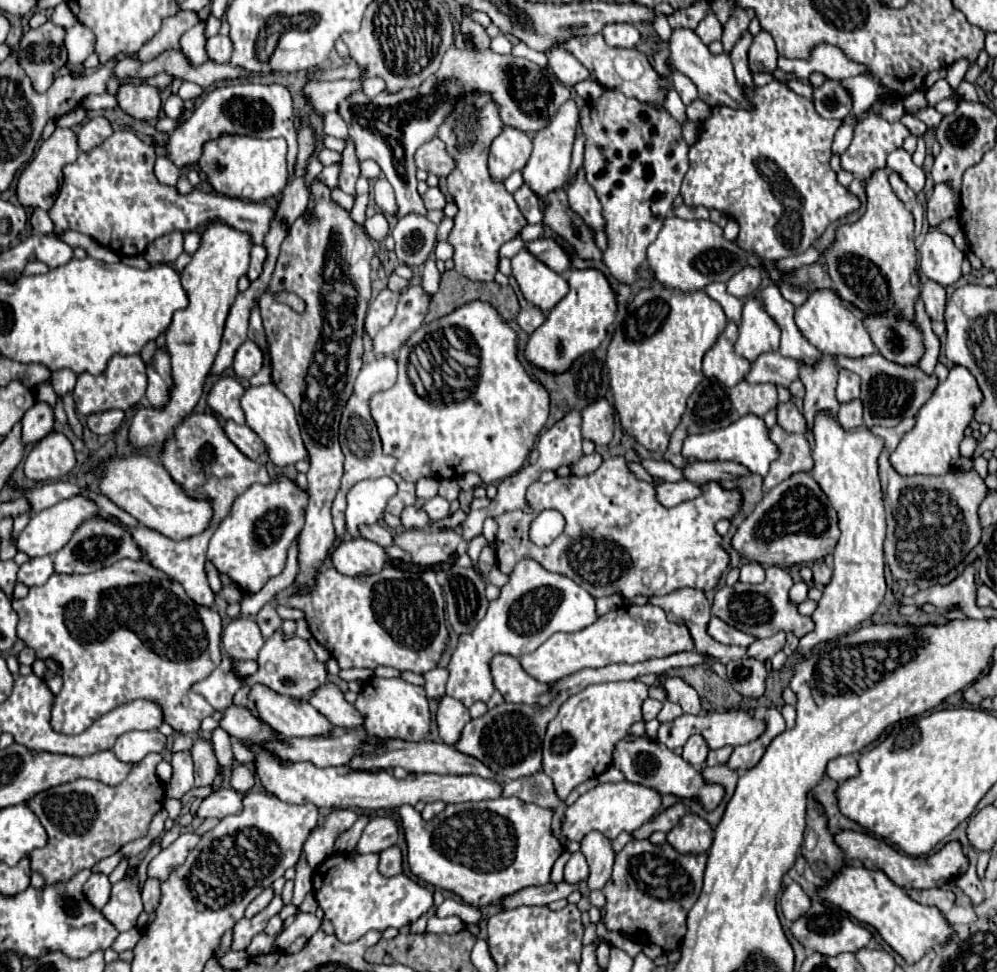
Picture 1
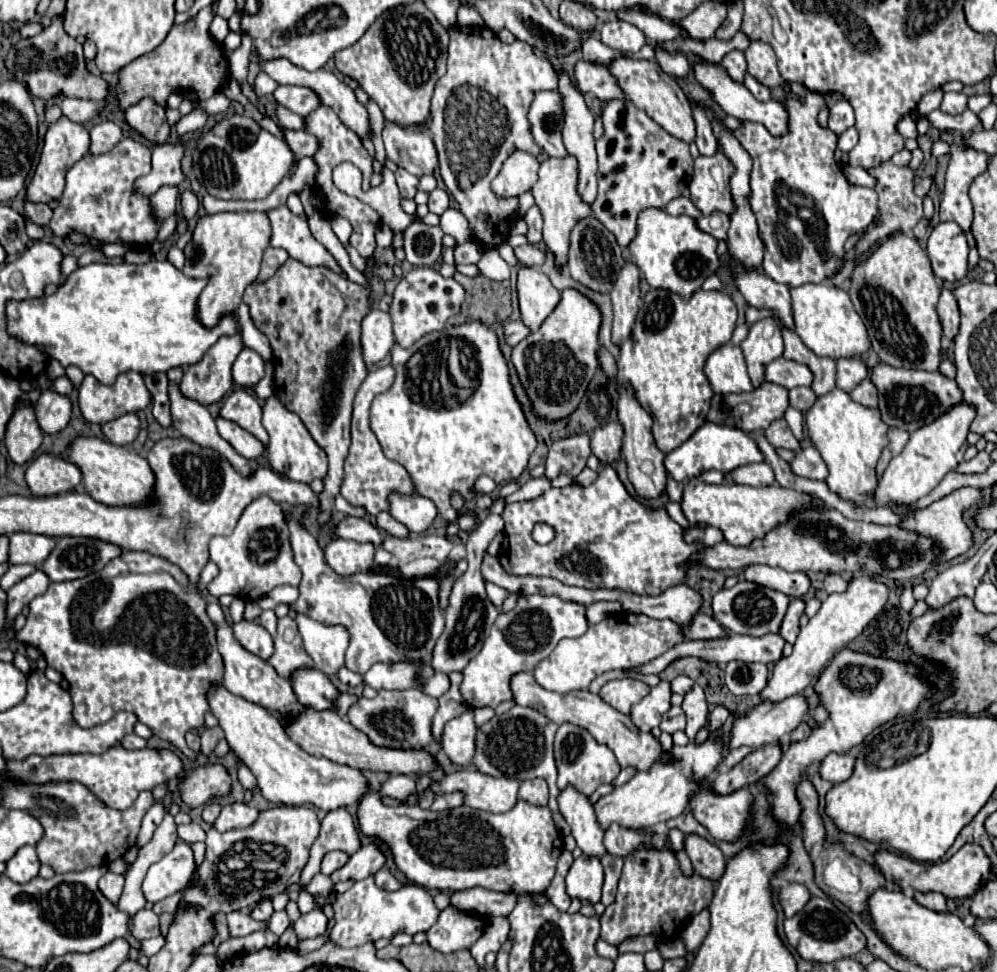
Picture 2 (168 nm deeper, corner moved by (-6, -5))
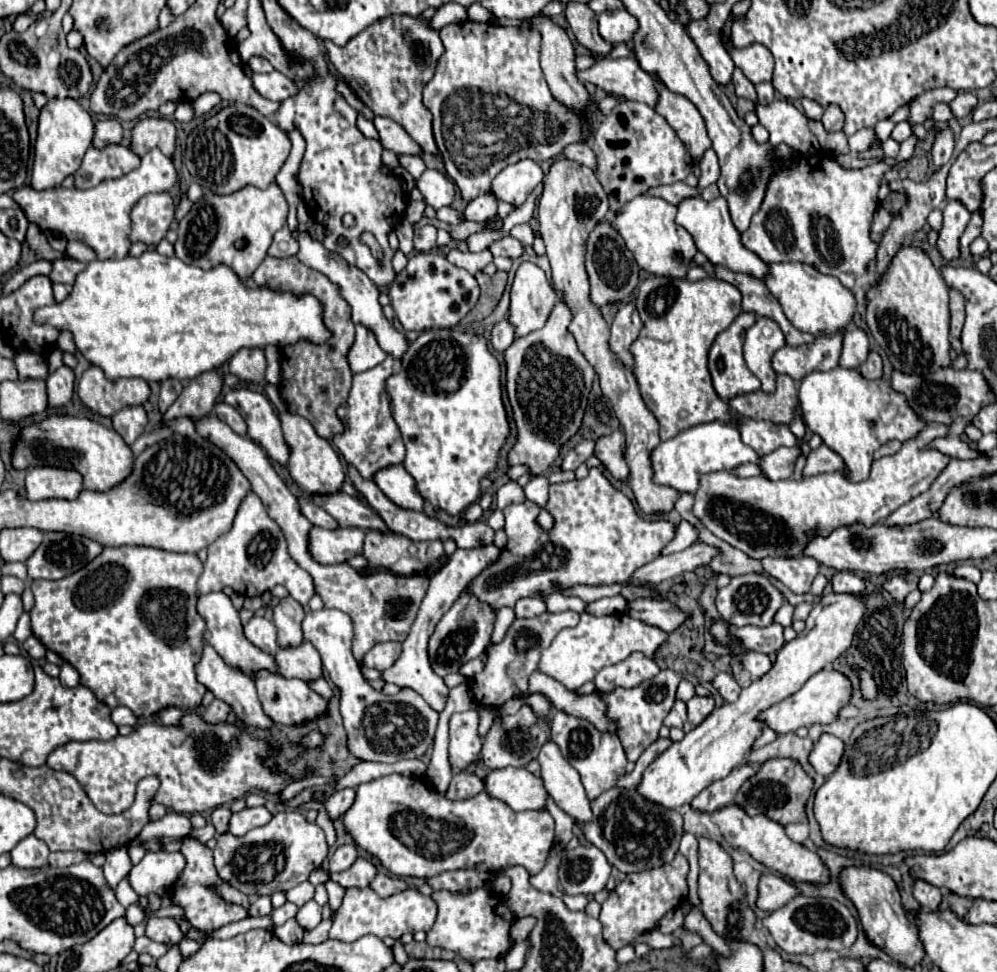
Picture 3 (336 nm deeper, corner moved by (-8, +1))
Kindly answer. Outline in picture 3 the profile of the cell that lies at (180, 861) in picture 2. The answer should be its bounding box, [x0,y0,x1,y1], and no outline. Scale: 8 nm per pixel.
[129,852,185,896]

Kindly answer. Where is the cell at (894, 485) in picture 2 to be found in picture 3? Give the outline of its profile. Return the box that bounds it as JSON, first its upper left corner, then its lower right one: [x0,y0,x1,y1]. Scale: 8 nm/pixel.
[693,426,949,558]

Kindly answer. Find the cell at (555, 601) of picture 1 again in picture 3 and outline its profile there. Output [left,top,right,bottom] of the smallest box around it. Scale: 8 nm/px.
[471,612,579,710]

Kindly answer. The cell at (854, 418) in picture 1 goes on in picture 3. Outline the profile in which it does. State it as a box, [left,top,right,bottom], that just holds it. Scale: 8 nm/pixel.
[859,350,883,380]

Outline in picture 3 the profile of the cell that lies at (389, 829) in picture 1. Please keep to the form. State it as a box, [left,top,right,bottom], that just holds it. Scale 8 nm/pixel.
[331,858,377,888]

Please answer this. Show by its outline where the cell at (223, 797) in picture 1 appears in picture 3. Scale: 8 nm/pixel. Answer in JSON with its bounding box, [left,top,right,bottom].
[229,806,273,836]

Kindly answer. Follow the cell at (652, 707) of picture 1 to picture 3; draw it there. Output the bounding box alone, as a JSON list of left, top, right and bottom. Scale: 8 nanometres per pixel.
[597,670,681,762]

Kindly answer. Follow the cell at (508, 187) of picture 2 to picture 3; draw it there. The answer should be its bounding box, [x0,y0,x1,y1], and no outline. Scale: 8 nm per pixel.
[493,160,543,208]

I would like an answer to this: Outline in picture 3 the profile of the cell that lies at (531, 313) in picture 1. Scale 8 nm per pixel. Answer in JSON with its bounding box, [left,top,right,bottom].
[491,320,515,352]

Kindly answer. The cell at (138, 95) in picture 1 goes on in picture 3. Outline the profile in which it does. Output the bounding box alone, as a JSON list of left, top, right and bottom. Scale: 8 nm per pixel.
[131,116,177,158]

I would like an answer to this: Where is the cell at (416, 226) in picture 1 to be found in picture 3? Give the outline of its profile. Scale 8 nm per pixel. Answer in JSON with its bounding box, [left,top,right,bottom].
[413,224,437,252]

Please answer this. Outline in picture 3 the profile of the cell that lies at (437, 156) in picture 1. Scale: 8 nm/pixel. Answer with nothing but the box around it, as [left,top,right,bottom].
[373,116,421,154]

